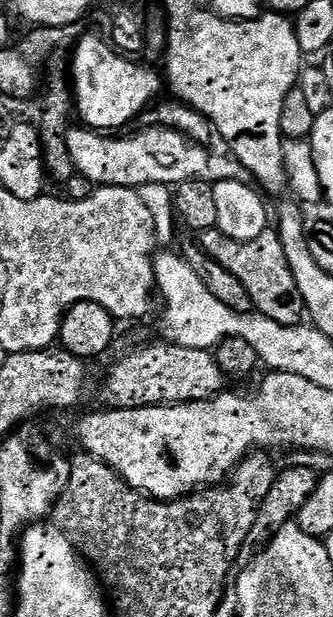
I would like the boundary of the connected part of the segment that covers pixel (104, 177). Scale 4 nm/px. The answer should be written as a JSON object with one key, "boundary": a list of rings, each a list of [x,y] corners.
{"boundary":[[[83,125],[68,132],[67,145],[77,172],[85,175],[96,187],[130,187],[139,189],[151,183],[175,185],[191,179],[204,179],[213,185],[221,181],[245,182],[248,170],[230,153],[211,155],[202,143],[191,143],[182,133],[170,127],[149,127],[137,135],[112,139],[111,134],[93,131]]]}

